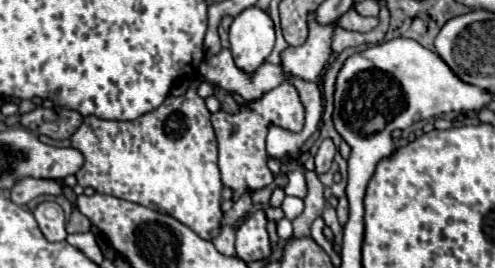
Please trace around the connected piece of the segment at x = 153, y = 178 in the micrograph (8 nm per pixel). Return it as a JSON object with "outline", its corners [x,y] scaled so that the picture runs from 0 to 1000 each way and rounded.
{"outline":[[[388,306],[376,351],[352,366],[339,358],[315,410],[259,455],[206,448],[194,433],[174,433],[166,470],[149,493],[145,552],[170,575],[170,619],[154,642],[158,687],[166,701],[186,694],[202,724],[222,724],[251,739],[295,776],[319,776],[388,851],[404,888],[432,896],[448,851],[448,672],[440,634],[440,545],[432,478],[424,463],[424,418],[412,366],[400,358],[404,306]]]}

